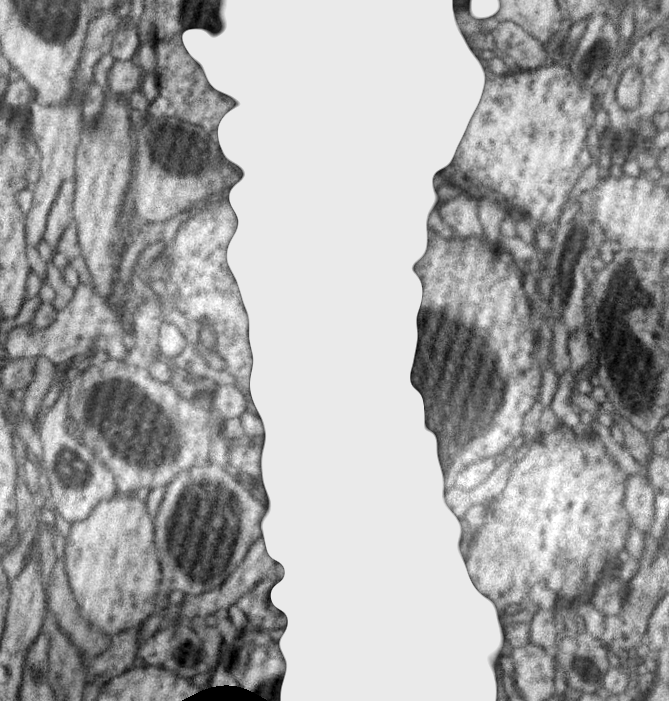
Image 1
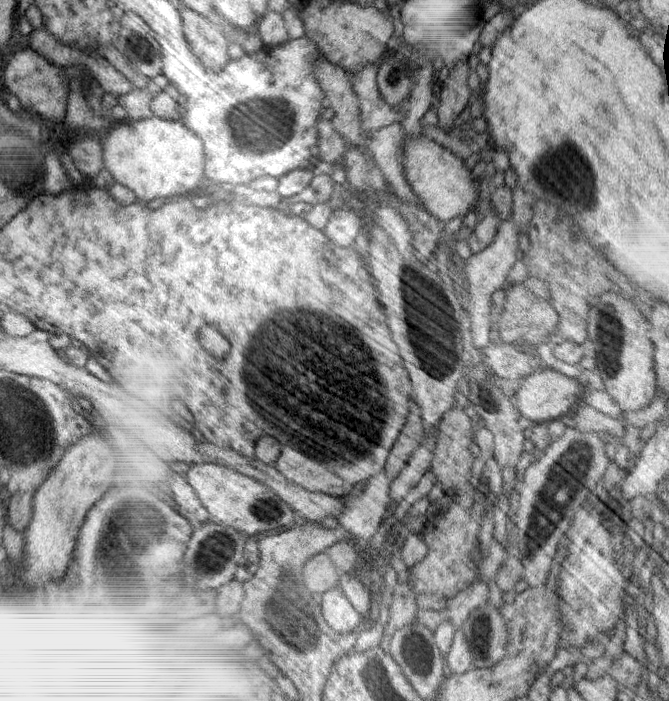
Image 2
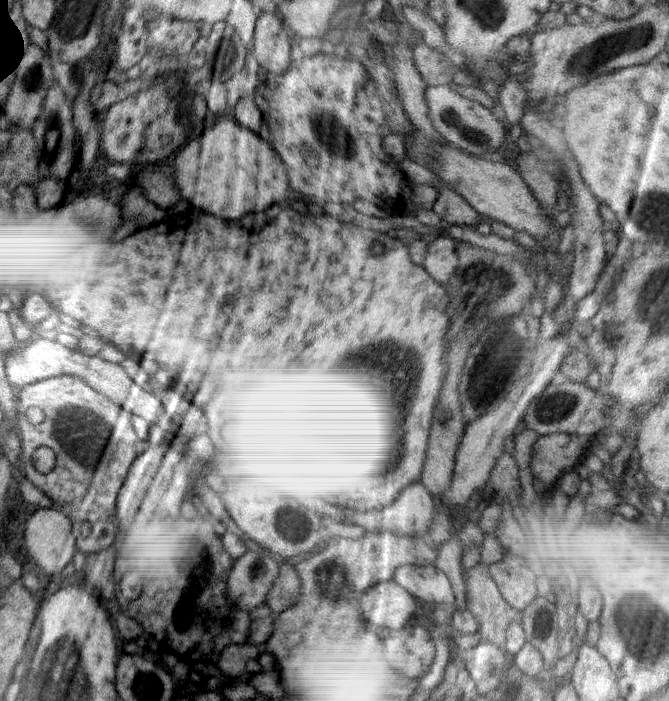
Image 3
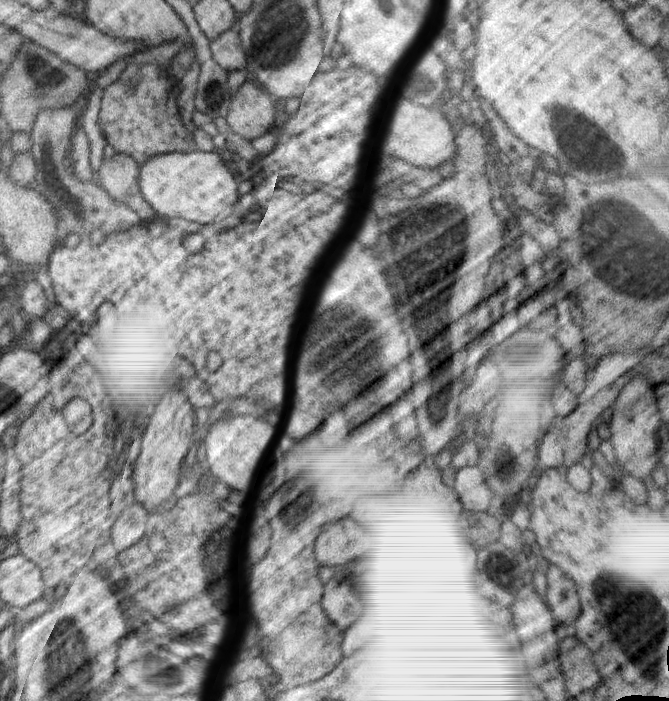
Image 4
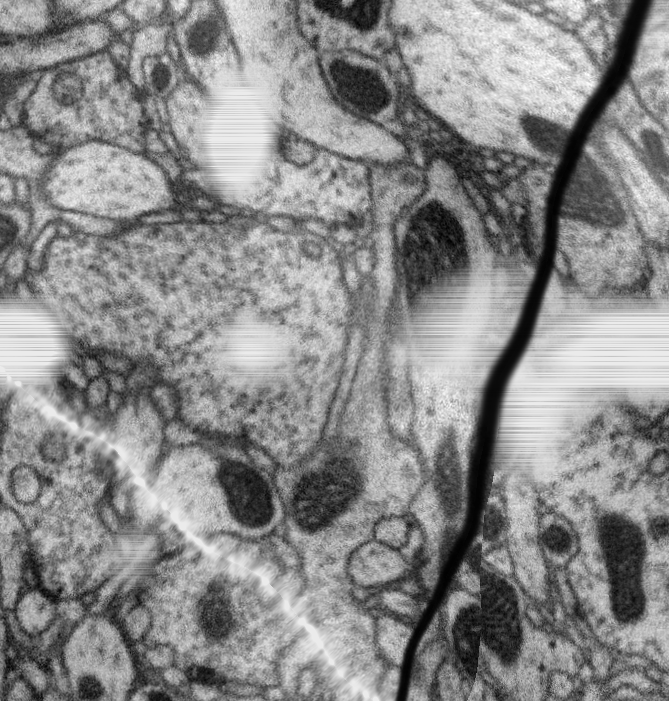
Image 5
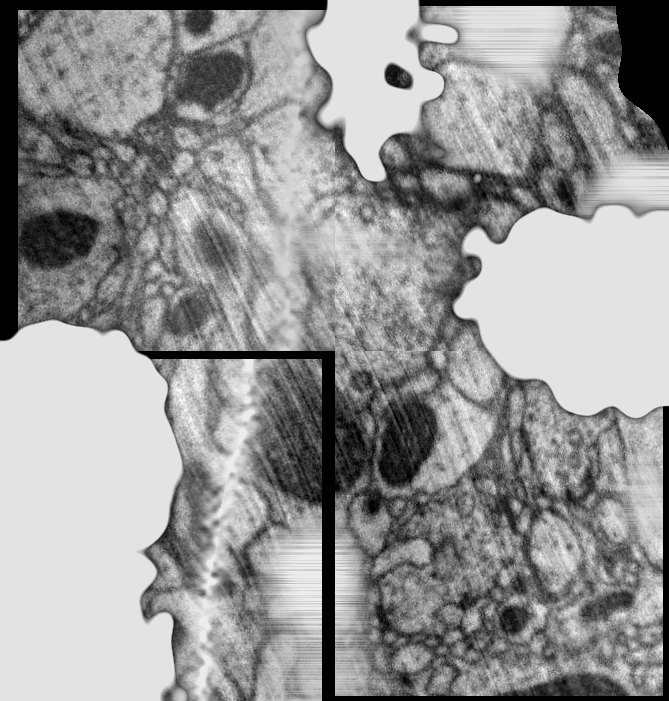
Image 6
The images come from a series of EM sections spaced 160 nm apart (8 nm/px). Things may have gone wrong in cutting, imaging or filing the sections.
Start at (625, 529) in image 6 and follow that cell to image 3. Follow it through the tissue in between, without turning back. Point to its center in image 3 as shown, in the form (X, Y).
(50, 537)

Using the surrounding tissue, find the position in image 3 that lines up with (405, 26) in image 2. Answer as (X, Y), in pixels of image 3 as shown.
(463, 79)

